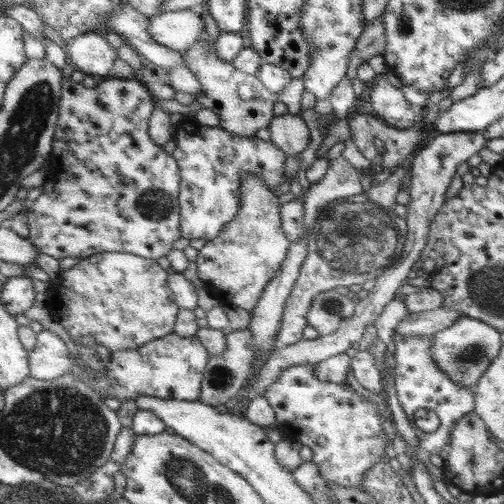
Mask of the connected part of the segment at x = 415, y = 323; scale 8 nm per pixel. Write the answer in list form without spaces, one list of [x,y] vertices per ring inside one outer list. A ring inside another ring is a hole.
[[[441,306],[433,310],[410,313],[408,318],[398,324],[396,330],[400,336],[431,336],[450,328],[462,317],[459,310]]]

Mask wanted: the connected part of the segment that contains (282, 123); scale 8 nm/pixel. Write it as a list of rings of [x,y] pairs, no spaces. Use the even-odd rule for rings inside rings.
[[[289,113],[276,116],[268,126],[270,141],[286,156],[301,153],[310,142],[310,130],[303,118]]]

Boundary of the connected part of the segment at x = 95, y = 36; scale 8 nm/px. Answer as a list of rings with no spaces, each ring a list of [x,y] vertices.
[[[103,30],[90,31],[68,44],[69,61],[88,75],[112,76],[120,60],[122,49],[116,49],[105,38]]]

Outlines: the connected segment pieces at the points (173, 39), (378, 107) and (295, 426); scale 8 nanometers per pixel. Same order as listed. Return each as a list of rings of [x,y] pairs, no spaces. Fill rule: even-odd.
[[[191,9],[168,11],[151,18],[154,39],[178,53],[186,53],[196,44],[200,44],[204,30],[201,14]]]
[[[384,77],[378,78],[372,85],[372,115],[398,129],[419,124],[418,110],[410,105],[400,89],[392,86]]]
[[[307,362],[307,364],[285,368],[266,389],[263,398],[273,408],[281,434],[311,448],[314,454],[312,462],[319,468],[320,474],[326,482],[361,488],[361,480],[364,478],[365,472],[369,471],[369,468],[376,462],[382,461],[382,456],[386,455],[386,442],[390,440],[382,429],[378,409],[372,400],[368,397],[365,399],[352,387],[343,385],[343,383],[318,380],[313,373],[316,365]]]

